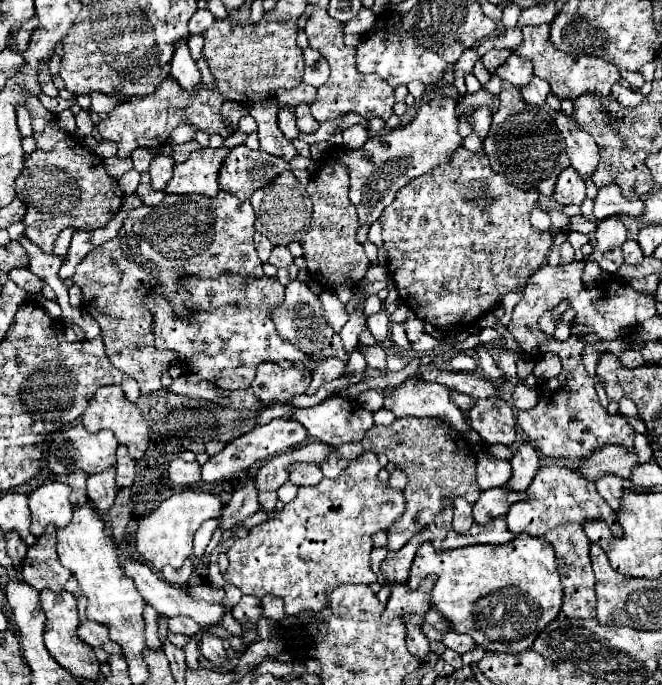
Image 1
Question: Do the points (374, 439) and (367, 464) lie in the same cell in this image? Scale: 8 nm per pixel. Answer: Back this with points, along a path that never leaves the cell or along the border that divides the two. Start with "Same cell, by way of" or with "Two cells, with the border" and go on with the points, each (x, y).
Two cells, with the border (324, 477), (337, 479), (339, 474), (351, 462), (354, 462), (363, 454), (374, 452), (377, 455)

